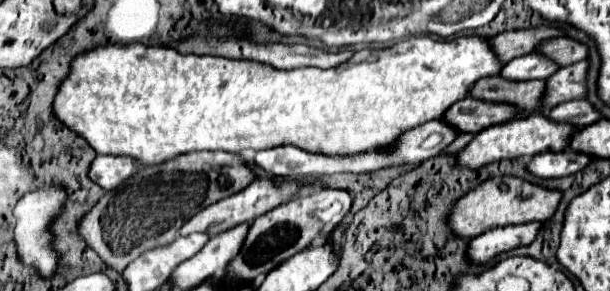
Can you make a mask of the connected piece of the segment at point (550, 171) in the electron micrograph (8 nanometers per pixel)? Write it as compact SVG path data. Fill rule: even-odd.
M571 149L559 151L559 153L547 151L547 153L535 155L529 161L527 171L539 179L555 179L555 177L565 177L581 171L589 161L591 161L589 155L575 153Z

